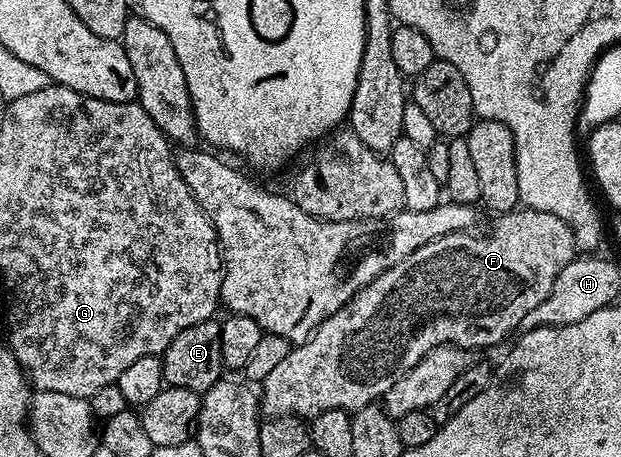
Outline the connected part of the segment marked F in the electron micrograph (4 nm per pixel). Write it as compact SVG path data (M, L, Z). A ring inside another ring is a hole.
M517 209L497 214L495 219L496 224L493 225L489 235L474 235L475 233L469 233L467 230L460 230L450 232L446 236L438 237L436 241L430 241L416 248L404 260L381 271L380 275L357 292L348 304L337 309L333 315L325 317L319 327L312 332L312 336L305 343L293 346L281 364L269 374L268 378L262 381L262 389L260 388L261 412L268 417L284 415L315 417L330 409L342 409L349 413L355 413L366 405L383 400L386 389L390 389L390 385L394 385L394 381L402 381L402 377L406 377L406 373L410 373L410 369L414 369L414 365L418 365L418 361L422 361L422 357L426 357L426 353L430 353L435 347L449 346L469 349L492 347L495 343L502 342L515 327L519 328L523 324L526 313L530 313L530 309L538 309L538 305L542 305L542 301L546 301L550 289L554 289L554 281L558 277L558 273L562 273L562 269L566 265L570 265L572 259L577 258L576 238L566 225L566 221L554 217L554 213L549 211Z

